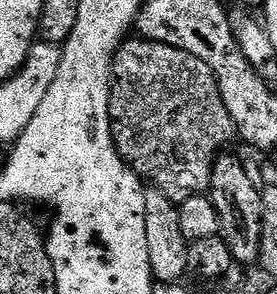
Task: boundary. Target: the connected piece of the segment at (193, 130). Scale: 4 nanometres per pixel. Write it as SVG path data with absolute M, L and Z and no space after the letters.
M133 37L122 42L117 49L117 55L113 58L113 77L109 88L109 120L113 122L113 144L117 146L123 162L141 176L146 184L152 185L156 190L165 194L172 203L178 205L187 201L187 197L208 192L213 163L218 155L228 148L225 146L237 135L237 126L231 121L231 113L227 113L227 105L223 105L223 97L219 93L219 85L215 81L211 69L207 69L207 65L203 65L203 61L199 61L199 57L195 57L183 49L172 47L166 43L152 43L150 39L140 37Z

